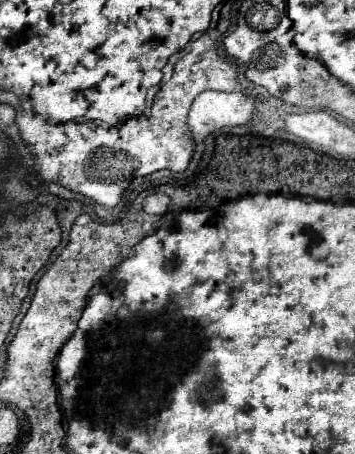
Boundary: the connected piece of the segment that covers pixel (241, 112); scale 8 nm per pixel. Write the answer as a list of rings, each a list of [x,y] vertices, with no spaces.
[[[201,92],[193,104],[191,104],[191,110],[189,110],[189,130],[191,134],[211,134],[219,128],[225,128],[225,126],[243,126],[251,120],[253,116],[253,104],[255,100],[241,94],[241,92]]]

